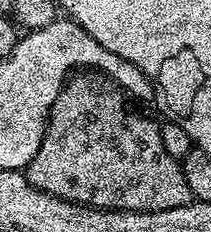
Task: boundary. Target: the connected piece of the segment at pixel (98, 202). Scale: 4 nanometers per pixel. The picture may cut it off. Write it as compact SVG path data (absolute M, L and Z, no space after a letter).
M71 76L62 86L59 94L56 95L56 101L52 105L50 118L46 120L46 130L40 143L40 151L26 166L24 172L26 178L33 183L40 191L44 191L50 197L59 197L65 201L71 201L77 205L89 205L91 209L123 209L124 211L168 211L172 207L184 207L191 201L191 195L188 191L188 182L184 179L184 171L180 162L172 159L168 151L164 151L164 142L160 140L160 125L156 120L145 117L142 113L137 113L134 109L126 106L127 98L123 96L117 88L109 87L105 89L94 77L75 77Z

